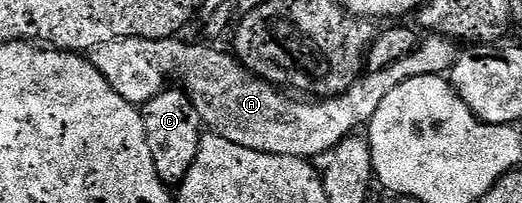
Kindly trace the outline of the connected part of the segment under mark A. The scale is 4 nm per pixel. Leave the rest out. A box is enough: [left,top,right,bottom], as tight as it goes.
[91,34,459,160]

